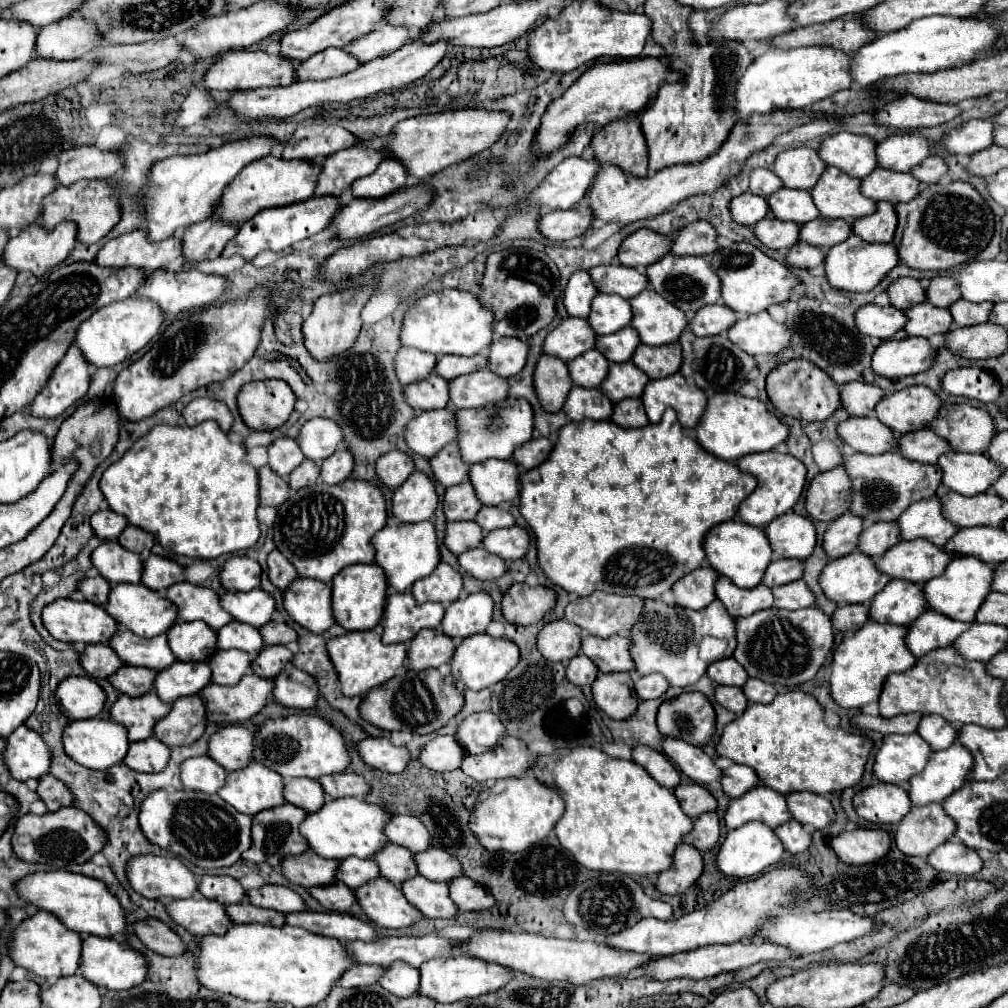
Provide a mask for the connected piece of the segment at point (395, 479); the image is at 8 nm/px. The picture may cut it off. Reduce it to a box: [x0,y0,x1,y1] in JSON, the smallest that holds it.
[377,451,415,487]

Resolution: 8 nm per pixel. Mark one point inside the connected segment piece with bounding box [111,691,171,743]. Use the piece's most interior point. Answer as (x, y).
(140, 715)

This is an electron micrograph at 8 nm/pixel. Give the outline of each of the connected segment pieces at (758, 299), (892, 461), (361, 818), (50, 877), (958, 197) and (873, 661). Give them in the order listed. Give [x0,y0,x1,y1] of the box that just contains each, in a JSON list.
[[711,243,801,315],[843,453,941,523],[299,797,393,861],[17,871,127,937],[893,181,995,271],[831,621,917,709]]

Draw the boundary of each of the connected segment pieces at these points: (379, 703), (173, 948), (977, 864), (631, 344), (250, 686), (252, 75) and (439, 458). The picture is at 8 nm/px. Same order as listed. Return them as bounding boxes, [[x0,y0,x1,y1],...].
[[361,669,463,733],[135,919,187,955],[927,839,983,877],[597,327,641,363],[199,673,273,725],[203,51,299,91],[431,443,469,487]]

